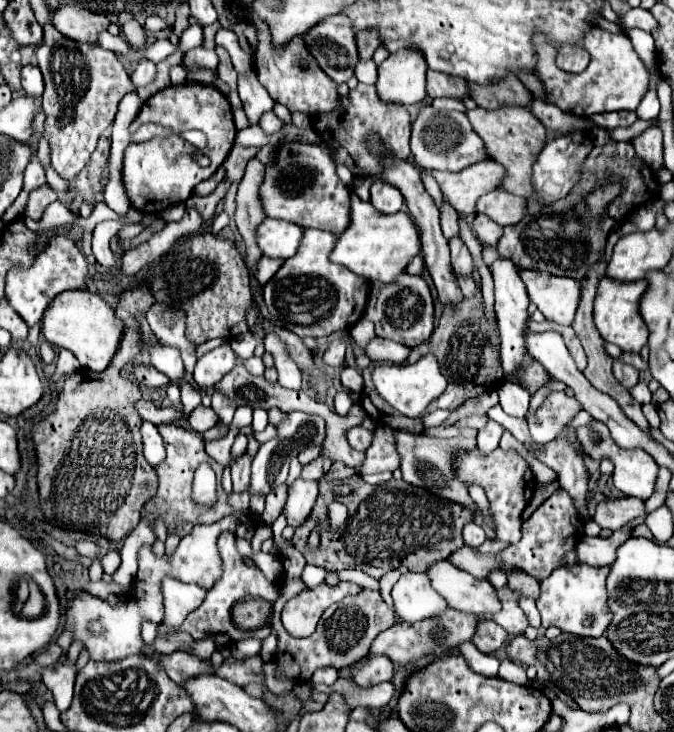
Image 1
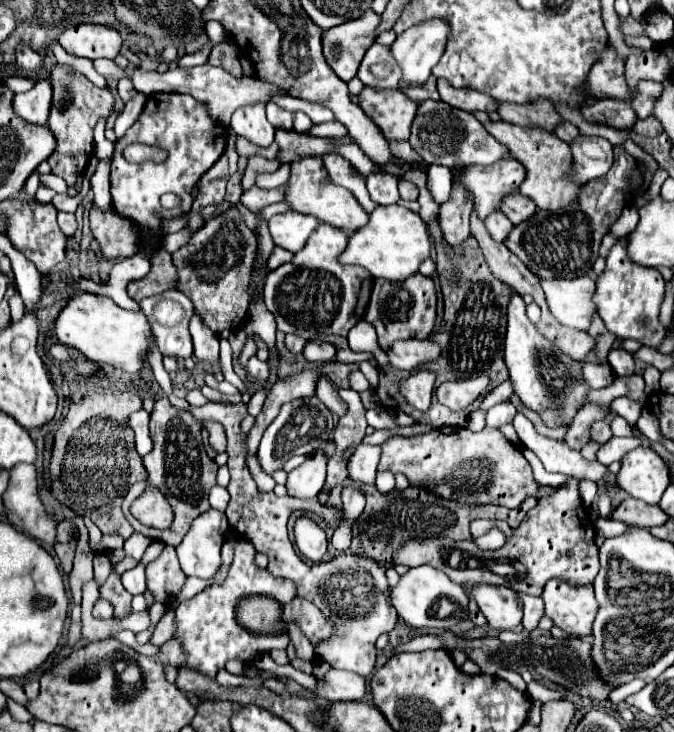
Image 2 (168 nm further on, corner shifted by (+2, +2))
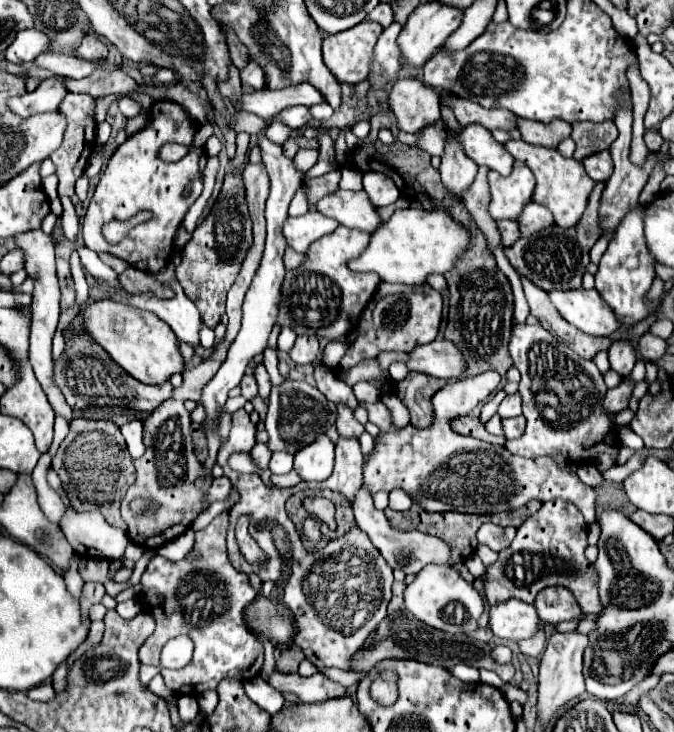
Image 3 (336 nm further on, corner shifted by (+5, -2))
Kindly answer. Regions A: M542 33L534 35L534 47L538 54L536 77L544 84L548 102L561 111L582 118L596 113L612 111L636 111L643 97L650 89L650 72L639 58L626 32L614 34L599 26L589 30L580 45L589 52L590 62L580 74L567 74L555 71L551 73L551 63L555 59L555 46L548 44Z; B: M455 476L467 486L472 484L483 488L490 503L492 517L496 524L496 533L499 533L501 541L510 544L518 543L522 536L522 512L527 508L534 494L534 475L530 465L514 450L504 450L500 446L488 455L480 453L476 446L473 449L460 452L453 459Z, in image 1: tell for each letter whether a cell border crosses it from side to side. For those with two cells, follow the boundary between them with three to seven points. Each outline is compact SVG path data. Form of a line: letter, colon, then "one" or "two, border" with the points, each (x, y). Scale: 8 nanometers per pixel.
A: one
B: one

